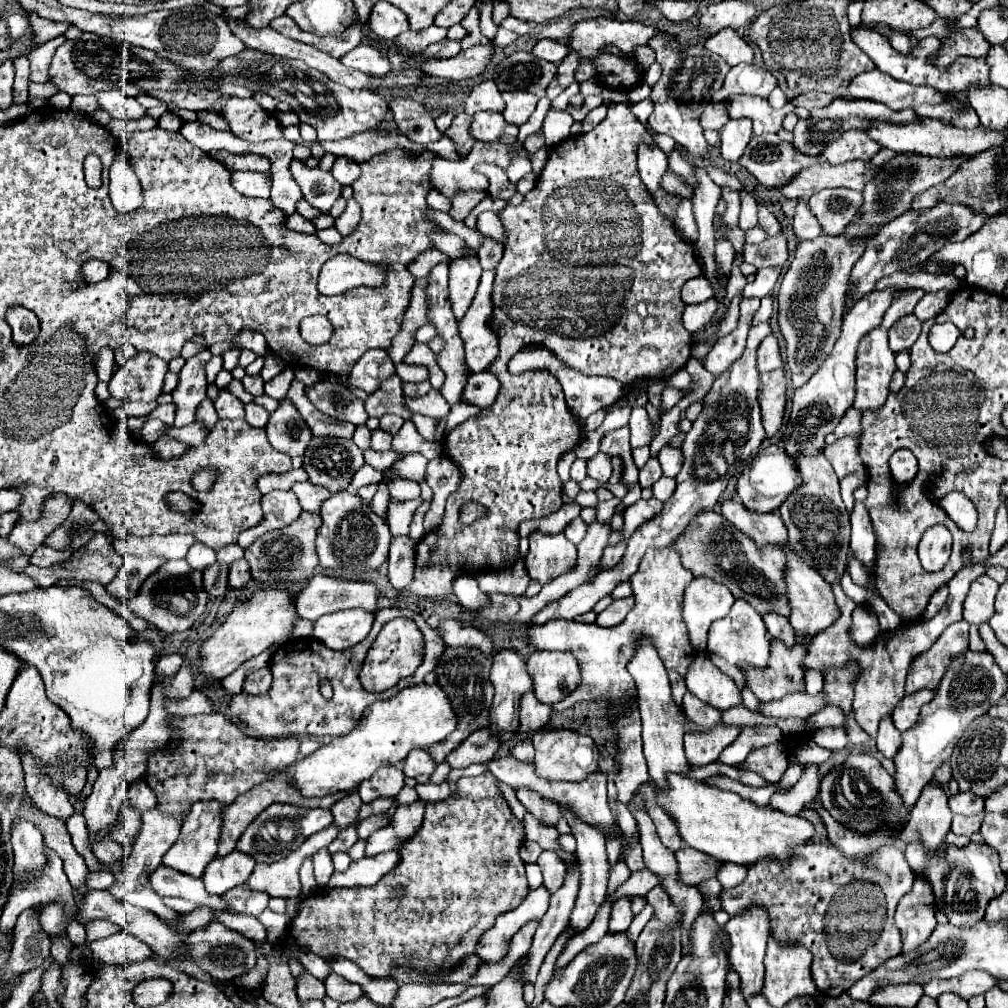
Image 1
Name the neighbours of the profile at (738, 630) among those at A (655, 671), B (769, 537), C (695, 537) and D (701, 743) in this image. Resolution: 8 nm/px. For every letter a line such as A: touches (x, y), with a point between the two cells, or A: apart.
A: apart
B: apart
C: touches (751, 605)
D: apart

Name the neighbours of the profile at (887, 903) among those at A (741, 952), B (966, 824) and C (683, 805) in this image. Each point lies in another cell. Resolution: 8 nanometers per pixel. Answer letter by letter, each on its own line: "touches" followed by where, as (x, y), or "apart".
A: touches (760, 908)
B: apart
C: touches (777, 864)

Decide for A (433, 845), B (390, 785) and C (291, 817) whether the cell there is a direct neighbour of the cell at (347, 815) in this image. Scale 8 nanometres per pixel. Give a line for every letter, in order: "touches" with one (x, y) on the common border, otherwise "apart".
A: apart
B: touches (359, 796)
C: touches (331, 814)

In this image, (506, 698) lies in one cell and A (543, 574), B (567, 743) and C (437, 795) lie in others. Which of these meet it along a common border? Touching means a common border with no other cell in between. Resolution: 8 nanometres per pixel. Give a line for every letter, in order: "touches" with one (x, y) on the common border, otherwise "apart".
A: apart
B: apart
C: apart

